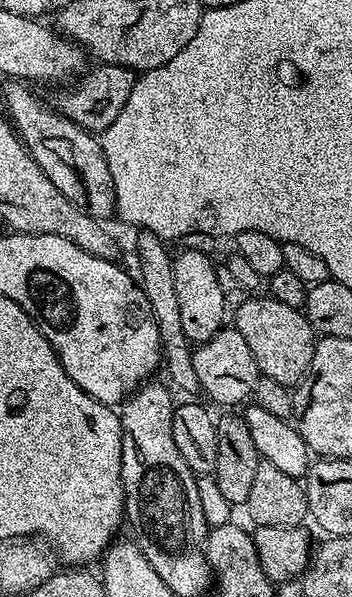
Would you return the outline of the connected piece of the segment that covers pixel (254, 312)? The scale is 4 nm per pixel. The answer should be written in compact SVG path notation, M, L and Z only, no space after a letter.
M252 294L235 305L234 312L236 332L246 338L246 346L250 346L250 354L254 354L254 362L260 367L260 374L274 378L274 382L299 385L308 375L310 358L318 339L318 333L313 330L312 323L303 311L286 306L270 295Z

